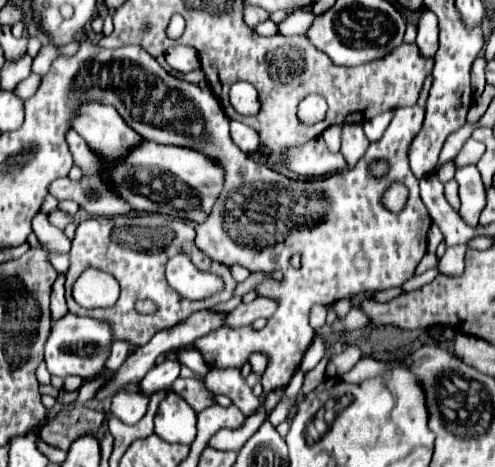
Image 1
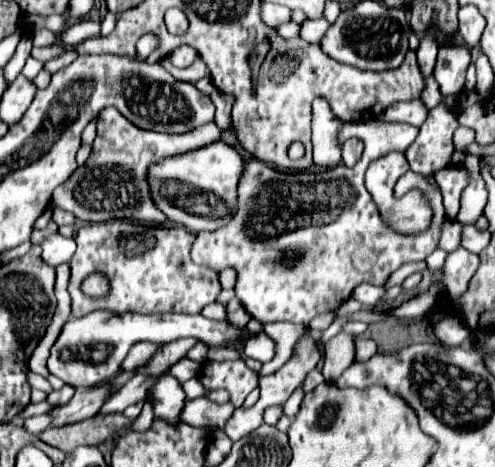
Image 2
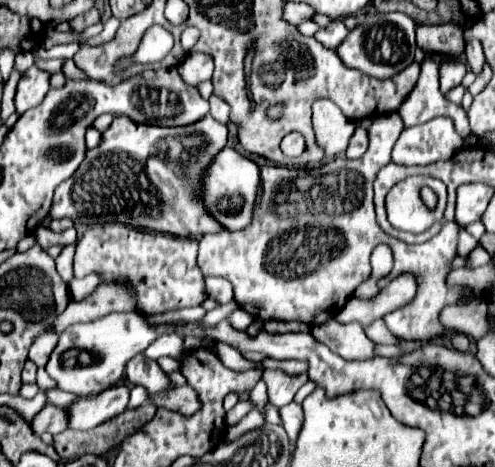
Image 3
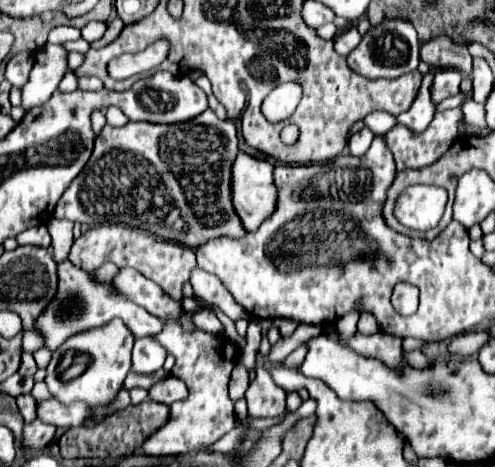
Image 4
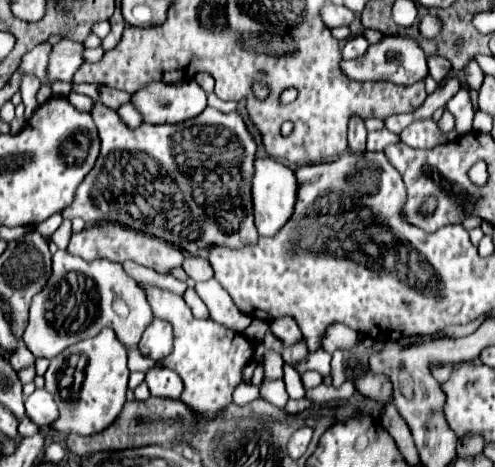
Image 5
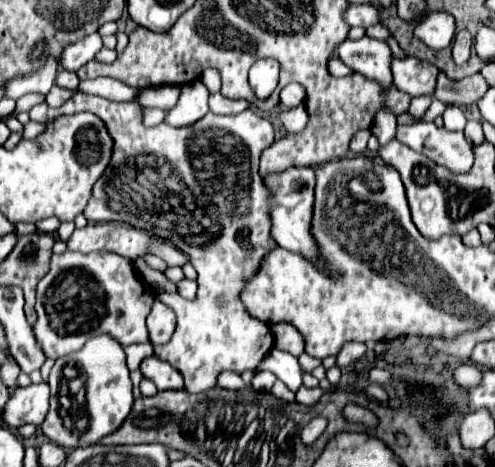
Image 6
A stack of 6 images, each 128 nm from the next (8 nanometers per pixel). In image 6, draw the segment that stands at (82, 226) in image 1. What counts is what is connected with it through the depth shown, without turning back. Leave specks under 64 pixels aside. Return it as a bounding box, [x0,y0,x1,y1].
[66,222,150,260]

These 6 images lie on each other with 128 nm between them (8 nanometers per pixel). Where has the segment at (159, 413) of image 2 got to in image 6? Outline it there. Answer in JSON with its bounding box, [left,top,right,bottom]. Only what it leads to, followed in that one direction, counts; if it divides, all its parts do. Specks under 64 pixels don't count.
[146,300,176,346]

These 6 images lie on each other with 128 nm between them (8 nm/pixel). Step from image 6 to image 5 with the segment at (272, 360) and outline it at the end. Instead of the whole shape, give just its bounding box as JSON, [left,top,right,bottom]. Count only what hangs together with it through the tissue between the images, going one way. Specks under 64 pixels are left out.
[284,364,306,400]

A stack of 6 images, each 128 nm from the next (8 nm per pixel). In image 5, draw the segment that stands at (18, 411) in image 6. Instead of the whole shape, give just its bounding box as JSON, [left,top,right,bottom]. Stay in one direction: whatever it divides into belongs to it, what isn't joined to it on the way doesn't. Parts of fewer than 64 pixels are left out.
[26,388,58,426]

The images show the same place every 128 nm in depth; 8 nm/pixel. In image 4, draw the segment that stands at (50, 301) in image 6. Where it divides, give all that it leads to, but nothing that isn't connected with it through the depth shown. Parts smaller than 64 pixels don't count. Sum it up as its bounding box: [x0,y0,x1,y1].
[36,260,164,350]

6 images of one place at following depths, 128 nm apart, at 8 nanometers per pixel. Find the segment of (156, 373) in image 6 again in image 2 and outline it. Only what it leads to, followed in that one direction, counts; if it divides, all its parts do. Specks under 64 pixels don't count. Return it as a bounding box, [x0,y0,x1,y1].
[180,398,234,432]

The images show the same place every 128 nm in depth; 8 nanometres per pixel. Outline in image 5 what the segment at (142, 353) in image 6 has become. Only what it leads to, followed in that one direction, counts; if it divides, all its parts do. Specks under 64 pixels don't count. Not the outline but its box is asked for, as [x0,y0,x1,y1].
[128,348,156,372]

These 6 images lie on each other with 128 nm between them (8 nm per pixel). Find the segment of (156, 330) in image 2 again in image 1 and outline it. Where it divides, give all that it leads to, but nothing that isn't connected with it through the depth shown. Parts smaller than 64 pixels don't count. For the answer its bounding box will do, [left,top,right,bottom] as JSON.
[44,312,112,380]

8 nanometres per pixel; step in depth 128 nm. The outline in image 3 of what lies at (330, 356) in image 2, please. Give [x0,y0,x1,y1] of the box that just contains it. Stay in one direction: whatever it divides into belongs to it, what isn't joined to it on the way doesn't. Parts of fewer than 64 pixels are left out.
[312,320,374,360]

